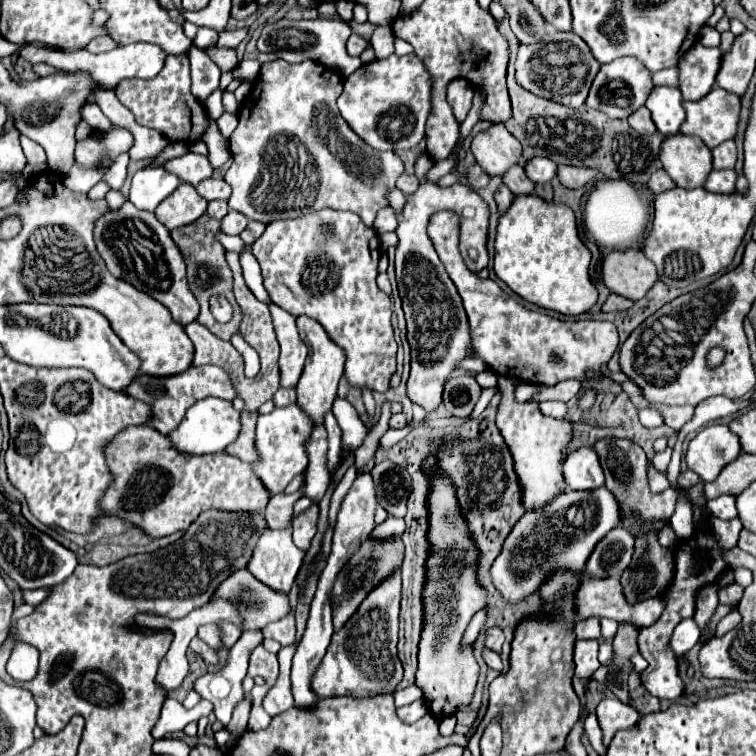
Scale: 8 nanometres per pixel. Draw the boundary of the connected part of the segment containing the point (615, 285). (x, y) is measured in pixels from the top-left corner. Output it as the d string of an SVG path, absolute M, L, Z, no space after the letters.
M612 251L602 261L604 285L626 299L638 301L658 281L656 265L640 251Z

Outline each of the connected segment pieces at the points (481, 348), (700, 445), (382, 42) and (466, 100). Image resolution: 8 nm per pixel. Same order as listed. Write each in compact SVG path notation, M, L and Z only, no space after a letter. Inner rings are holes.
M438 211L428 225L428 235L438 251L440 261L444 263L450 279L454 281L460 297L462 297L462 305L466 309L468 315L468 325L470 325L470 349L472 349L472 357L482 359L490 371L494 371L496 375L514 375L520 381L526 383L540 383L540 385L556 385L558 381L566 381L566 379L574 379L578 383L588 385L590 377L588 371L600 373L602 365L606 365L610 361L610 357L616 353L620 339L618 339L618 329L614 327L614 323L610 321L574 321L574 319L554 319L548 317L544 313L536 313L526 309L524 305L520 305L518 301L514 301L510 295L506 295L504 291L490 278L486 281L478 279L476 273L468 271L468 267L462 261L462 255L458 251L458 217L452 211Z
M710 425L690 441L684 459L688 469L698 473L702 481L712 481L740 453L738 437L728 425Z
M376 27L372 33L372 47L376 57L388 57L394 53L394 33L390 27Z
M454 79L448 85L448 97L446 99L448 99L458 123L462 123L468 115L468 109L472 103L472 93L474 93L474 87L466 79Z

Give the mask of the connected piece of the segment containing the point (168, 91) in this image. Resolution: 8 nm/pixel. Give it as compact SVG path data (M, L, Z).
M168 55L164 69L154 79L124 79L116 87L116 97L126 105L142 127L158 129L168 141L202 141L208 129L206 107L190 93L190 59L188 55Z

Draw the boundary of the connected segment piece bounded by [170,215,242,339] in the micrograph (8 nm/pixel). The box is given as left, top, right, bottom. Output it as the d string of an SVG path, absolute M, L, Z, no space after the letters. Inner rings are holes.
M202 215L200 219L196 219L190 225L184 225L180 229L172 229L170 235L172 235L174 243L178 245L182 257L184 257L184 263L186 263L186 269L188 269L190 291L196 295L196 299L200 303L200 315L198 315L196 321L202 323L204 327L208 327L216 337L230 339L238 331L238 323L242 319L242 313L240 313L240 307L236 305L234 295L232 295L232 273L230 273L230 269L226 265L226 259L224 259L224 247L214 239L218 229L220 229L220 223L216 219L210 219L208 215ZM196 277L198 277L198 289L196 289ZM212 295L222 295L222 297L226 297L230 301L230 305L234 309L234 315L232 315L232 319L228 323L218 323L216 319L212 319L210 309L208 309L208 299Z

